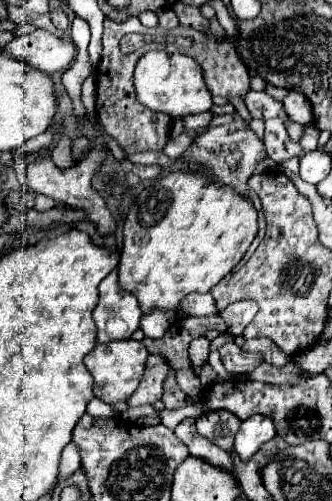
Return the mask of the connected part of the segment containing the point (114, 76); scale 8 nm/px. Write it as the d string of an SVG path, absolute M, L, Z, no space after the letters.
M129 17L123 23L105 19L103 57L101 57L101 63L97 67L97 119L101 121L105 133L109 137L113 137L121 145L121 149L125 153L149 151L149 149L163 149L163 145L169 139L167 135L169 135L171 117L165 115L165 113L151 111L151 109L143 107L135 99L135 91L133 91L133 69L135 69L135 63L139 61L139 57L145 53L145 49L139 49L139 51L129 53L129 55L121 53L119 41L127 33L149 35L149 29L143 27L137 17Z

